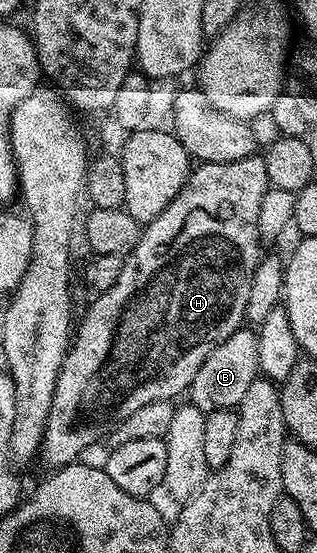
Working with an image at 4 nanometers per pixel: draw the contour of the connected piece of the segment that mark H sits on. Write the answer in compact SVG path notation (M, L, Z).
M253 155L246 159L238 159L234 163L203 163L197 164L189 172L188 182L178 191L178 195L167 205L164 210L143 226L138 243L132 248L131 253L123 258L124 266L122 275L118 275L118 283L110 287L110 291L99 294L96 302L84 313L84 318L79 318L74 329L74 340L69 344L68 354L58 375L58 383L54 387L54 395L50 403L50 415L46 419L44 428L44 444L40 447L39 460L52 465L53 470L61 469L63 465L71 465L77 460L79 453L84 453L95 441L103 442L113 429L118 427L129 415L138 411L138 407L146 407L146 403L155 401L172 401L179 393L187 394L192 387L194 375L198 375L198 367L206 363L210 351L222 344L230 334L236 332L245 324L246 303L250 299L250 283L254 279L254 271L262 256L262 238L257 227L258 211L262 207L262 199L270 188L266 173L266 163L263 156Z

